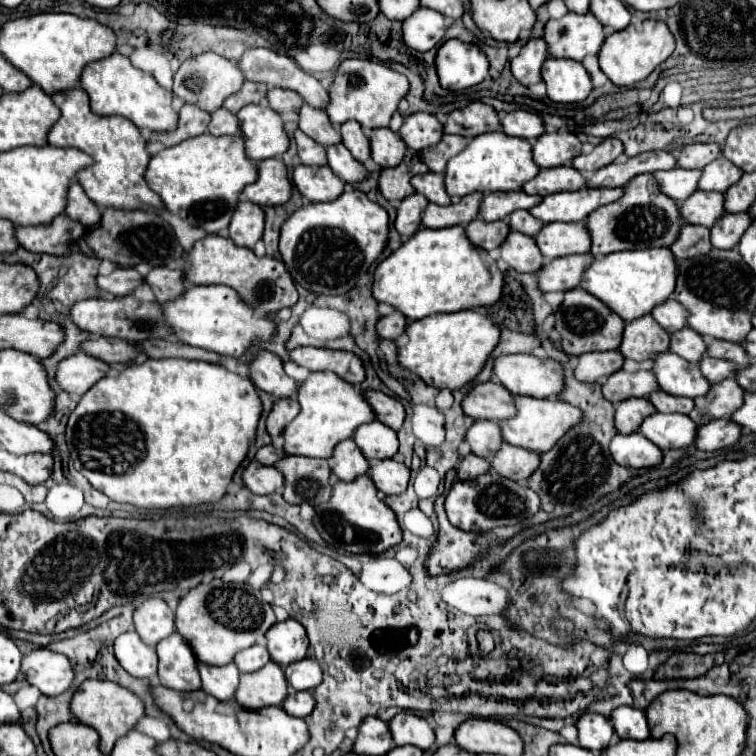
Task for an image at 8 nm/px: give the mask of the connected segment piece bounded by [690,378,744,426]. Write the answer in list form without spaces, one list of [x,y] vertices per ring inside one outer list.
[[[734,378],[722,380],[720,384],[712,386],[710,394],[694,400],[696,406],[690,412],[690,418],[698,426],[708,424],[716,418],[728,418],[742,406],[742,400],[744,400],[742,386],[738,386],[738,382]]]

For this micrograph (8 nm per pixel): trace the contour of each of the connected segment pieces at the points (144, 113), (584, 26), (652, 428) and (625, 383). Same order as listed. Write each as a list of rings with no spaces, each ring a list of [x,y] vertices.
[[[118,52],[90,62],[82,72],[80,88],[90,96],[92,112],[98,116],[124,116],[140,130],[152,132],[168,132],[178,126],[178,112],[172,108],[172,92],[162,88],[150,74],[134,68],[132,62]]]
[[[568,12],[560,20],[550,18],[546,22],[544,40],[548,44],[550,56],[572,58],[580,62],[584,56],[594,56],[600,52],[604,32],[594,14]]]
[[[662,412],[648,416],[640,426],[640,432],[662,450],[666,448],[680,450],[692,446],[696,430],[698,426],[688,416]]]
[[[636,370],[636,372],[614,372],[610,378],[604,380],[602,392],[604,398],[612,404],[620,404],[628,398],[646,398],[660,390],[656,376],[650,370]]]

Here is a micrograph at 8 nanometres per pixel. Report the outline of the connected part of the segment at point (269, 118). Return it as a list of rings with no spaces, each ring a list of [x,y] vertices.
[[[248,104],[236,116],[246,138],[246,154],[254,162],[282,156],[288,150],[290,138],[284,130],[284,122],[270,106]]]

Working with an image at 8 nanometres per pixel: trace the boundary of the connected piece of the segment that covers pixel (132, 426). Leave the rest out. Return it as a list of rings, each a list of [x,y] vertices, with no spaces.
[[[148,358],[96,382],[70,414],[66,442],[74,468],[110,500],[138,508],[176,508],[218,502],[256,438],[262,400],[250,378],[202,360]]]

